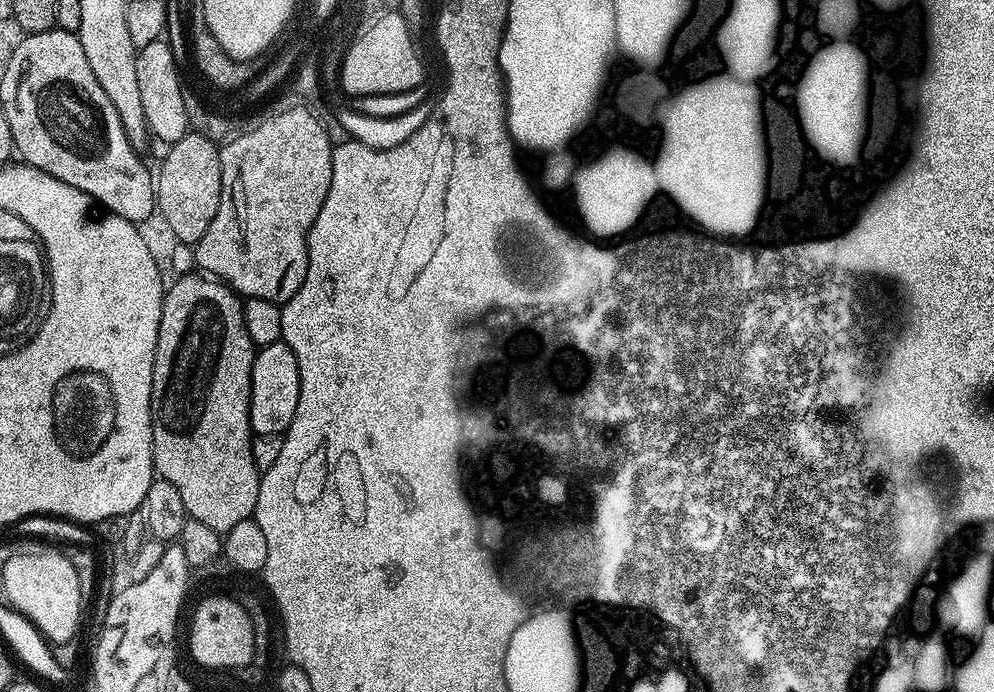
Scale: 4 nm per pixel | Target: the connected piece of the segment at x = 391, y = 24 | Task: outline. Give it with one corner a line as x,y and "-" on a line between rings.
389,10
377,15
376,20
368,29
357,35
353,44
343,53
343,59
347,63
346,84
343,91
352,96
396,96
399,92
412,92
424,80
424,68
420,65
420,56
412,45
413,29
404,24
396,24
396,10

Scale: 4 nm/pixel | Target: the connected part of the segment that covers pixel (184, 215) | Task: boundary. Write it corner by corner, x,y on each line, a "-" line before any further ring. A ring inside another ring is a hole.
191,130
188,131
178,142
174,142
167,149
164,161
160,164
160,173
154,176
154,191
156,194
155,211
160,212
162,219
168,223
168,228
173,232
175,239
184,244
194,246
202,238
214,222
214,214
218,214
220,195
222,194
222,166
220,165
220,148
210,138
203,137

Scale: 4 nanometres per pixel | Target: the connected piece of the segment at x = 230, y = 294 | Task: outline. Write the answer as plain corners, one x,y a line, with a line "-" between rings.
177,275
173,284
167,285
164,294
164,305
160,315
158,342
152,367
152,467
155,475
168,480
181,494
182,506
191,519
210,526
210,530
218,533
229,532
238,522
249,519
256,511
258,486
260,485
261,469
254,466
252,458
252,441
254,433
250,426
250,374
257,349
254,347
250,334
246,334
244,325
244,306
241,297
233,292
227,284
207,275

